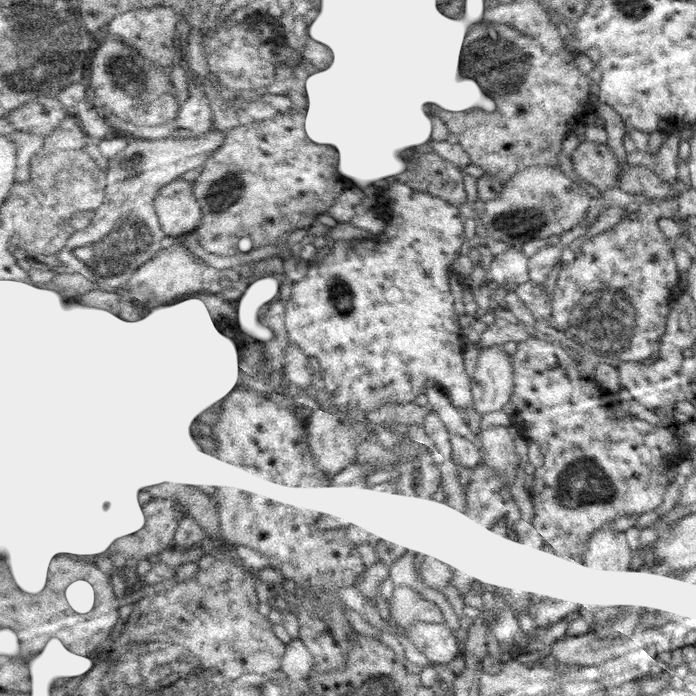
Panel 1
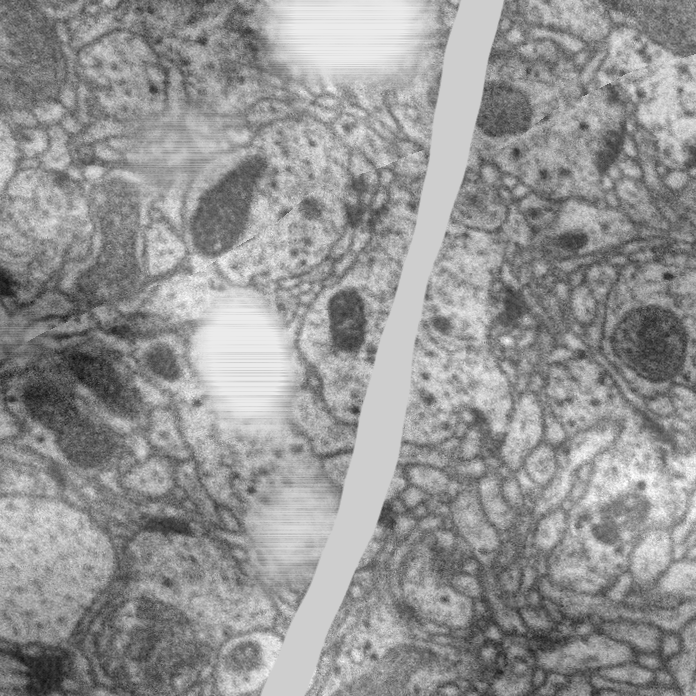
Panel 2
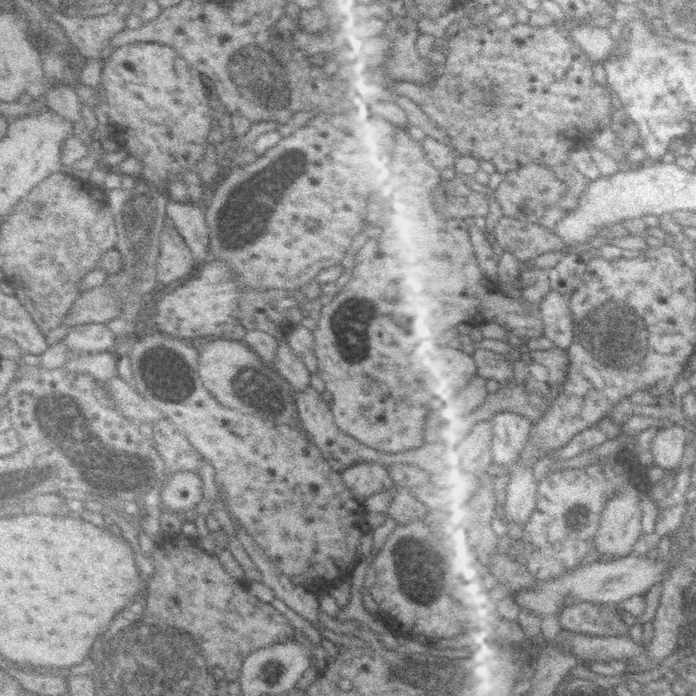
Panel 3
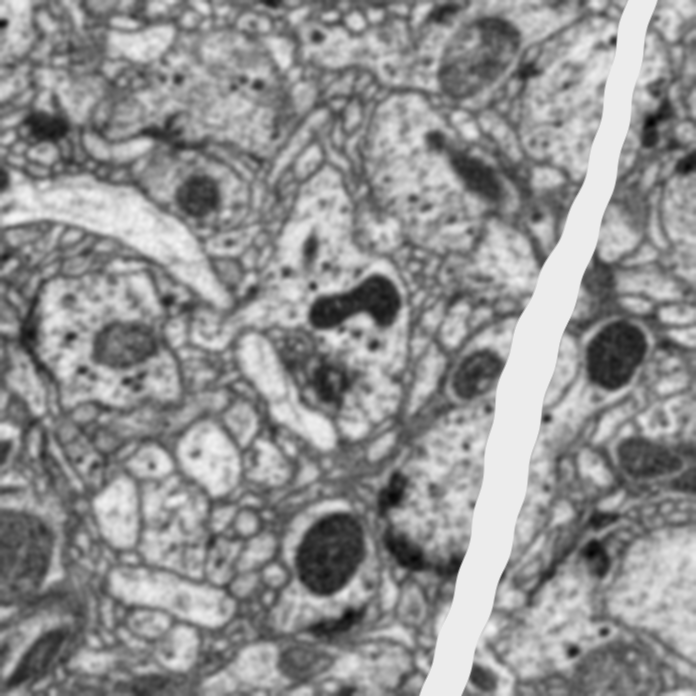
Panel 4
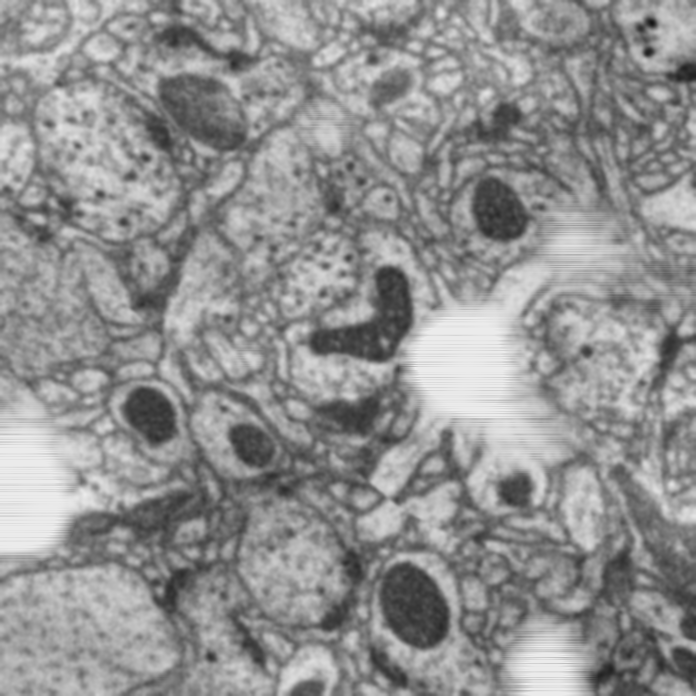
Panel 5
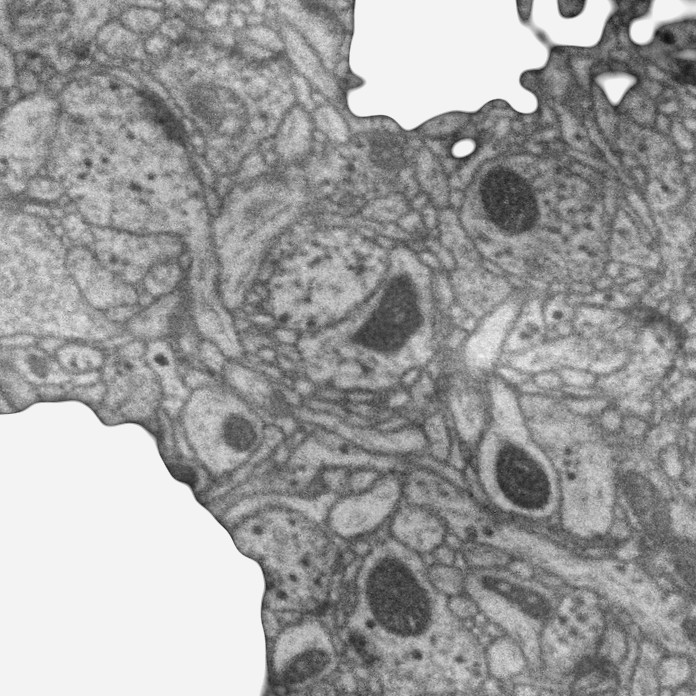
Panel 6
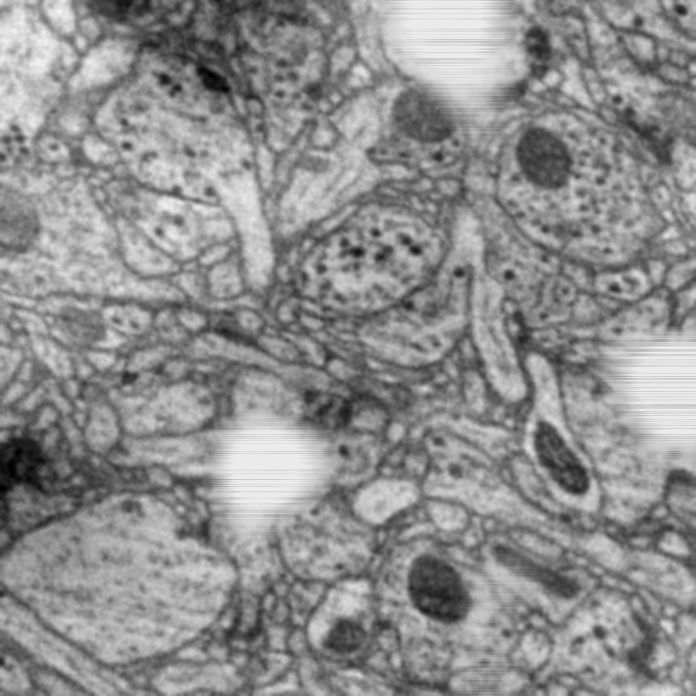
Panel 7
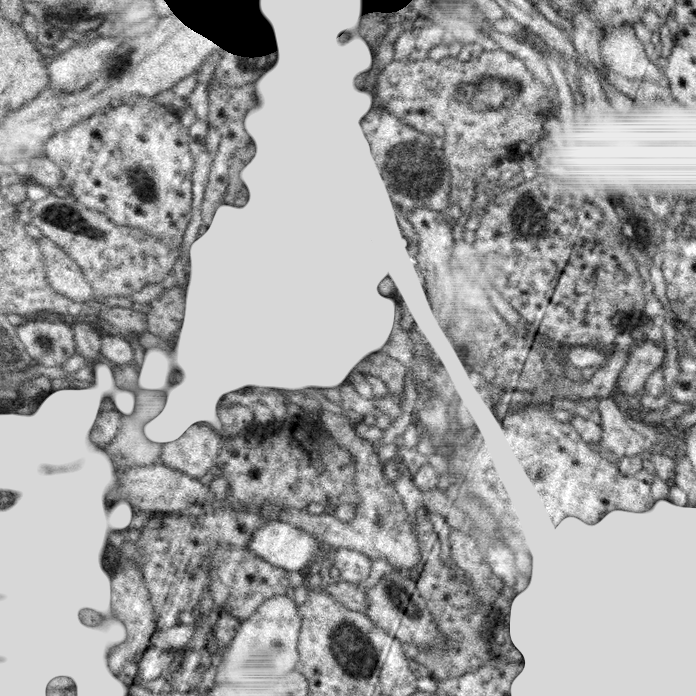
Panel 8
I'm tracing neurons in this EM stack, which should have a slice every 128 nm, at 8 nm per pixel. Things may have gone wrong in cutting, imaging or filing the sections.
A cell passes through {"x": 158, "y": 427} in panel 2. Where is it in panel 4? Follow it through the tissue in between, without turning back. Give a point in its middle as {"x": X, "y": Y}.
{"x": 606, "y": 423}

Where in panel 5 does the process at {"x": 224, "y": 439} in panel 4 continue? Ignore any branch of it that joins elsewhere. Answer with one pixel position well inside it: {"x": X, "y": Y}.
{"x": 507, "y": 481}

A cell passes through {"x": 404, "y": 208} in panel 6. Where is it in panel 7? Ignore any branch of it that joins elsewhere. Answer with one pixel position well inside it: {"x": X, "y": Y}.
{"x": 390, "y": 171}

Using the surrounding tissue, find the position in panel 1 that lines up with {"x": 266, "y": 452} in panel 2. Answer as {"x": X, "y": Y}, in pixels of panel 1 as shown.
{"x": 288, "y": 465}

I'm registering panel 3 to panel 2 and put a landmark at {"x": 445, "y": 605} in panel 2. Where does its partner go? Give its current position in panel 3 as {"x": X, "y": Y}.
{"x": 426, "y": 615}

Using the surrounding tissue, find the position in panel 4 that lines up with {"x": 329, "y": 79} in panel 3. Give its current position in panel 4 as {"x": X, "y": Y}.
{"x": 412, "y": 62}

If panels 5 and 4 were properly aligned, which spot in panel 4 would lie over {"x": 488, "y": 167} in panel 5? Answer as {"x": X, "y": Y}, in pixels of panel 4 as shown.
{"x": 202, "y": 142}

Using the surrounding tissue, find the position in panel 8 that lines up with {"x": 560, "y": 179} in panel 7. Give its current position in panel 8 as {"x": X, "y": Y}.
{"x": 538, "y": 247}

